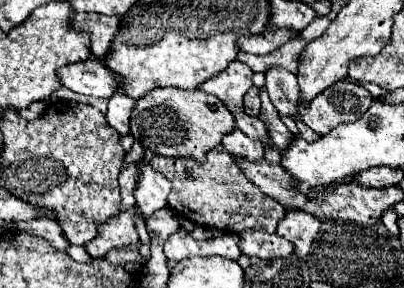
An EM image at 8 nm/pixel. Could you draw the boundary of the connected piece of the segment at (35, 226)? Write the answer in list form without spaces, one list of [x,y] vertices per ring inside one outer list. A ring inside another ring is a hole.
[[[37,216],[35,220],[19,222],[19,232],[29,232],[35,236],[41,236],[41,238],[49,240],[51,246],[55,246],[61,252],[69,246],[69,242],[63,238],[63,232],[59,230],[59,224],[55,220],[51,220],[49,216]]]

